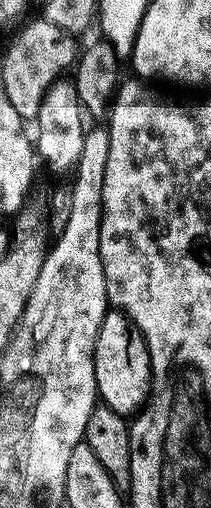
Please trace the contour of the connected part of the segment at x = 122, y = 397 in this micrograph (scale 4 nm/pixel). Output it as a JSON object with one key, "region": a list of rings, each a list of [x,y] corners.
{"region":[[[119,310],[109,311],[100,327],[94,354],[94,374],[99,399],[114,411],[128,418],[145,407],[152,383],[152,359],[148,356],[148,343],[136,325]]]}

